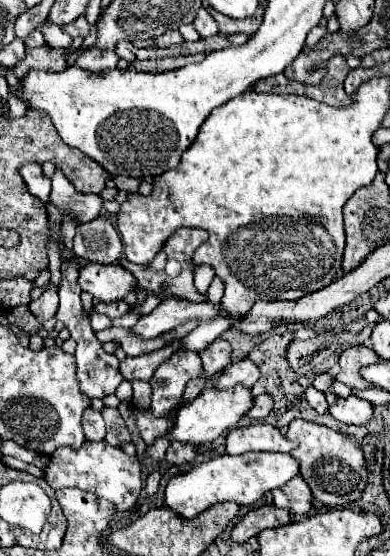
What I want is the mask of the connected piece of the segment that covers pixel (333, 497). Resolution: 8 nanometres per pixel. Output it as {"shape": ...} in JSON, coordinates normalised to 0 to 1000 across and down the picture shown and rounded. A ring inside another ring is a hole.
{"shape":[[[751,755],[736,773],[736,788],[762,795],[762,806],[746,809],[746,820],[772,835],[772,856],[792,871],[803,896],[833,910],[890,910],[926,896],[926,885],[941,871],[936,824],[921,795],[905,784],[859,777],[838,766],[803,763],[787,755]]]}

